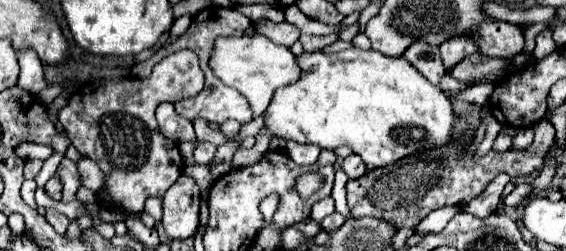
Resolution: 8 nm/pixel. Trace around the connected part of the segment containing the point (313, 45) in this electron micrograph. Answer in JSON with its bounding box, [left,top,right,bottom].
[300,35,336,51]

